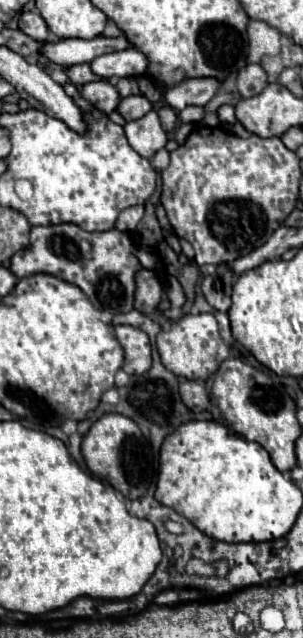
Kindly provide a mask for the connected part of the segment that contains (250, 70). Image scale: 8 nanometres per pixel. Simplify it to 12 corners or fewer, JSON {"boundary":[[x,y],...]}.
{"boundary":[[246,65],[236,83],[242,97],[254,97],[268,85],[262,65]]}

